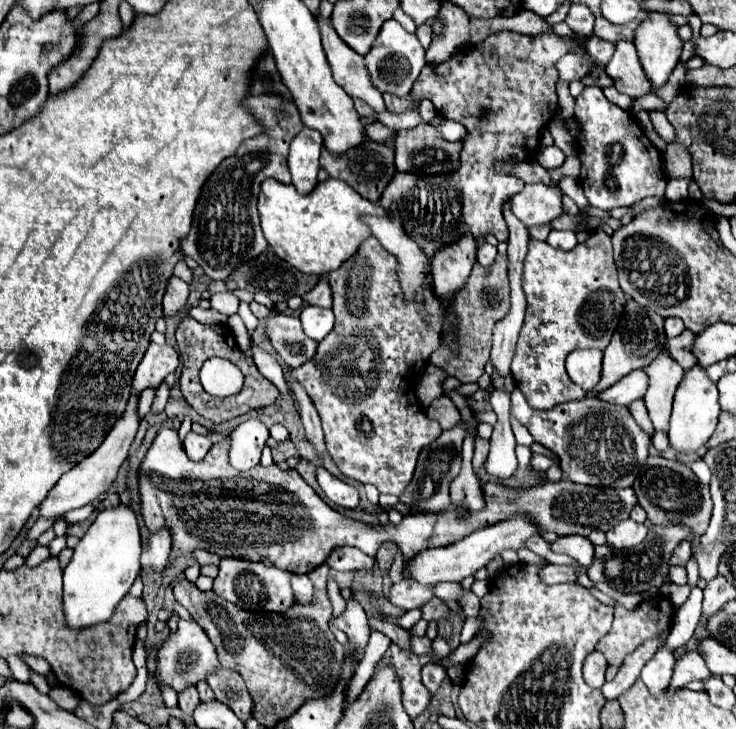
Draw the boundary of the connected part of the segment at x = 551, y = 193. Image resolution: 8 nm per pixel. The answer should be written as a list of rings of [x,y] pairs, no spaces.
[[[540,183],[530,185],[510,197],[510,209],[528,229],[534,225],[546,225],[564,213],[562,193],[556,187]]]

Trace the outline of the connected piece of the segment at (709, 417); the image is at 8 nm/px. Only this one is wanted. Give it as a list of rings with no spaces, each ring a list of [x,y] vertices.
[[[700,365],[688,369],[674,395],[674,407],[672,407],[670,431],[668,431],[670,447],[676,449],[678,453],[696,453],[712,437],[718,423],[718,415],[720,415],[720,405],[718,405],[716,385],[708,381],[708,375]]]

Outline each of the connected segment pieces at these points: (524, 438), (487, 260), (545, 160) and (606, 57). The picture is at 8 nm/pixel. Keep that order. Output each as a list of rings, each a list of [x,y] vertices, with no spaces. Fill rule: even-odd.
[[[512,419],[512,429],[514,429],[514,435],[516,435],[518,445],[526,445],[526,447],[530,447],[530,445],[534,443],[532,435],[528,433],[528,429],[526,429],[524,425],[520,425],[516,419]]]
[[[484,243],[480,249],[478,249],[478,263],[484,265],[484,267],[490,267],[496,259],[496,247],[490,245],[490,243]]]
[[[555,145],[541,146],[537,155],[537,161],[547,170],[560,167],[565,158],[565,154]]]
[[[592,35],[592,37],[588,39],[588,43],[586,43],[586,51],[596,62],[605,66],[614,54],[615,45],[614,43],[598,39],[596,35]]]

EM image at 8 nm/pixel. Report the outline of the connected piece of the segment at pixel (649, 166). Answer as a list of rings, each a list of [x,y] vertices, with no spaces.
[[[584,87],[576,97],[576,117],[582,121],[582,135],[578,137],[578,157],[582,161],[580,183],[592,207],[610,211],[616,207],[632,207],[644,197],[664,197],[666,177],[662,173],[660,151],[646,141],[634,117],[610,103],[602,89]]]

